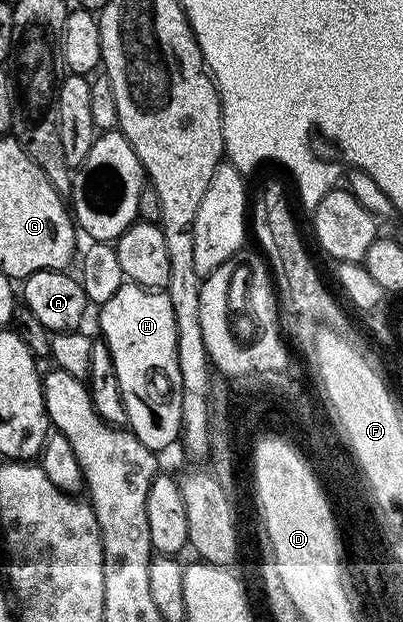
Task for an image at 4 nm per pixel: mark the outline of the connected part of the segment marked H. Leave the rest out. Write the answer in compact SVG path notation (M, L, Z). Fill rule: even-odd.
M124 284L116 292L110 300L100 307L98 313L98 326L100 336L108 344L110 355L112 356L112 364L116 368L116 380L120 384L120 392L122 393L122 403L126 409L126 422L131 434L137 436L140 444L144 444L148 449L155 452L163 452L170 445L179 441L182 433L182 409L180 408L180 400L182 399L182 389L180 388L180 364L176 360L176 316L172 312L172 300L168 300L168 296L162 290L146 290L142 286L133 284Z

